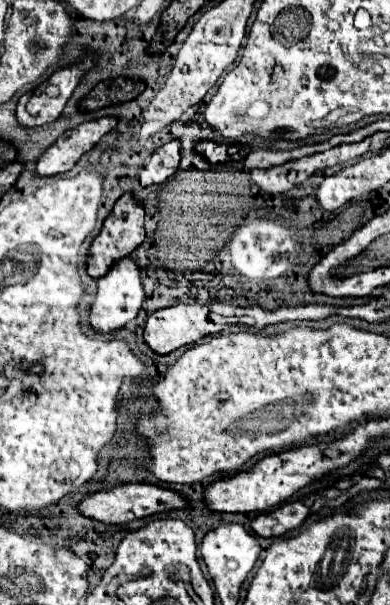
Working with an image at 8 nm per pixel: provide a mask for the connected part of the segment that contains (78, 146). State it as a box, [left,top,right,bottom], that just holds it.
[37,116,119,176]

